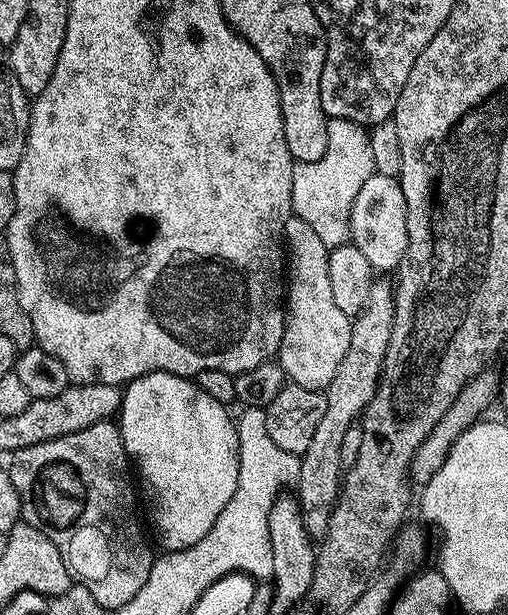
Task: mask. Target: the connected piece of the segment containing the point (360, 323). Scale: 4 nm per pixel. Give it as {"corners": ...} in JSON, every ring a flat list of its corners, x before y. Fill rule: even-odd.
{"corners":[[379,279,372,283,369,302,365,302,358,316,352,319,349,350,345,350,345,358,341,358,341,366,337,366,337,374,333,374,333,382,329,382,325,390,325,414,317,426,317,431,313,433,309,450,305,450,299,457,299,474,293,488,296,488,294,491,297,493,305,530,315,542,322,541,329,530,329,518,339,500,339,489,345,475,341,462,341,441,345,439,349,426,356,423,369,406,379,385,385,350,389,350,395,313,395,293,390,279]]}

